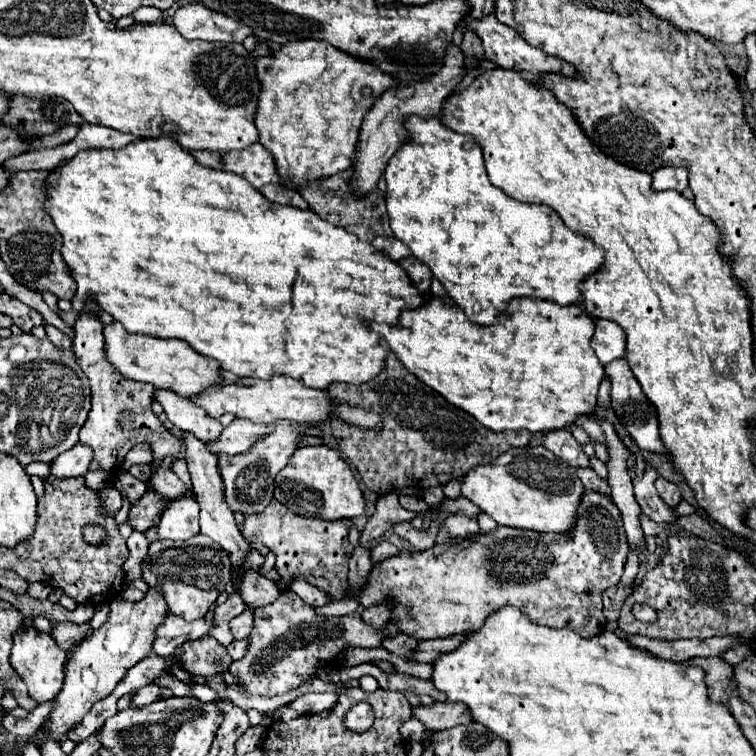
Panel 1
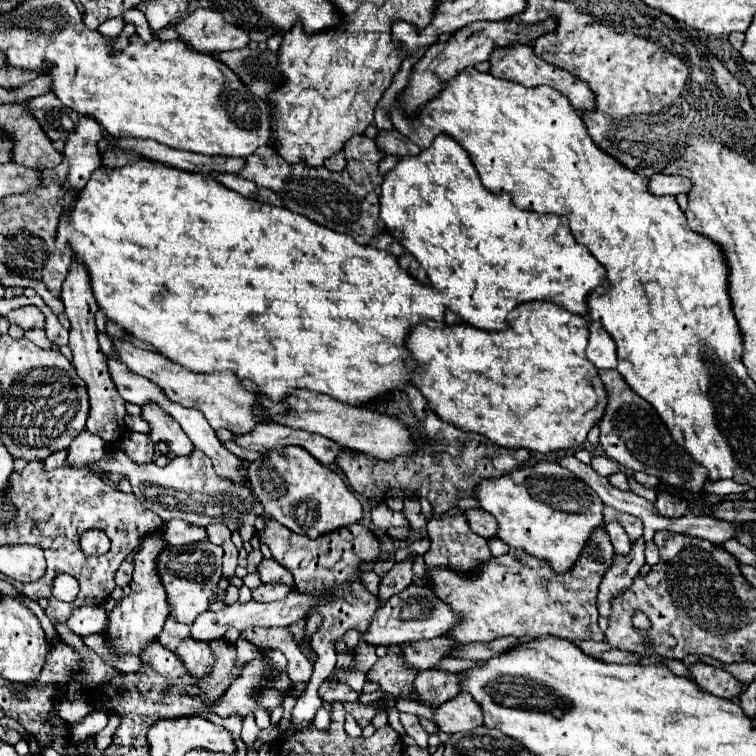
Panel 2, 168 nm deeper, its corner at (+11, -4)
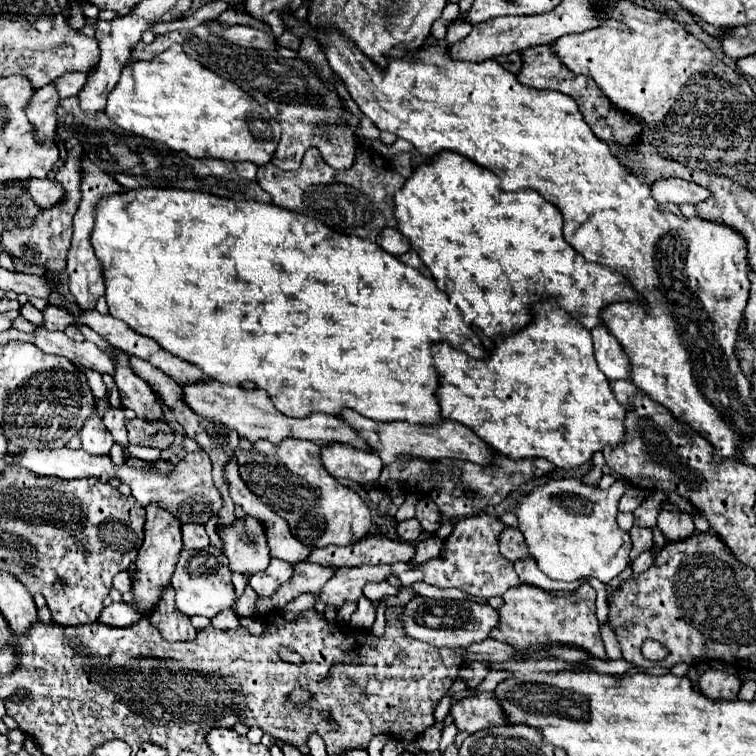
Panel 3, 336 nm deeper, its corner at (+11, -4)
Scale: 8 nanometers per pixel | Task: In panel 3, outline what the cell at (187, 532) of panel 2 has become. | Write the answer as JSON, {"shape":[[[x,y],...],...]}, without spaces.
{"shape":[[[182,524],[182,540],[184,540],[184,550],[202,550],[210,546],[208,534],[202,524]]]}

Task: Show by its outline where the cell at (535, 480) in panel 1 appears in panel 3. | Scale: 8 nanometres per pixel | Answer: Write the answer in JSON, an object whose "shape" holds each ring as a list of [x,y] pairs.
{"shape":[[[560,478],[560,480],[548,480],[542,486],[536,486],[530,490],[512,510],[512,514],[518,518],[518,530],[524,534],[528,552],[536,558],[540,570],[552,578],[552,580],[564,580],[574,582],[586,576],[598,578],[604,584],[608,584],[612,578],[616,578],[630,562],[630,534],[622,532],[616,524],[618,514],[618,500],[628,488],[628,480],[618,478],[610,488],[594,488],[584,484],[578,478]]]}

